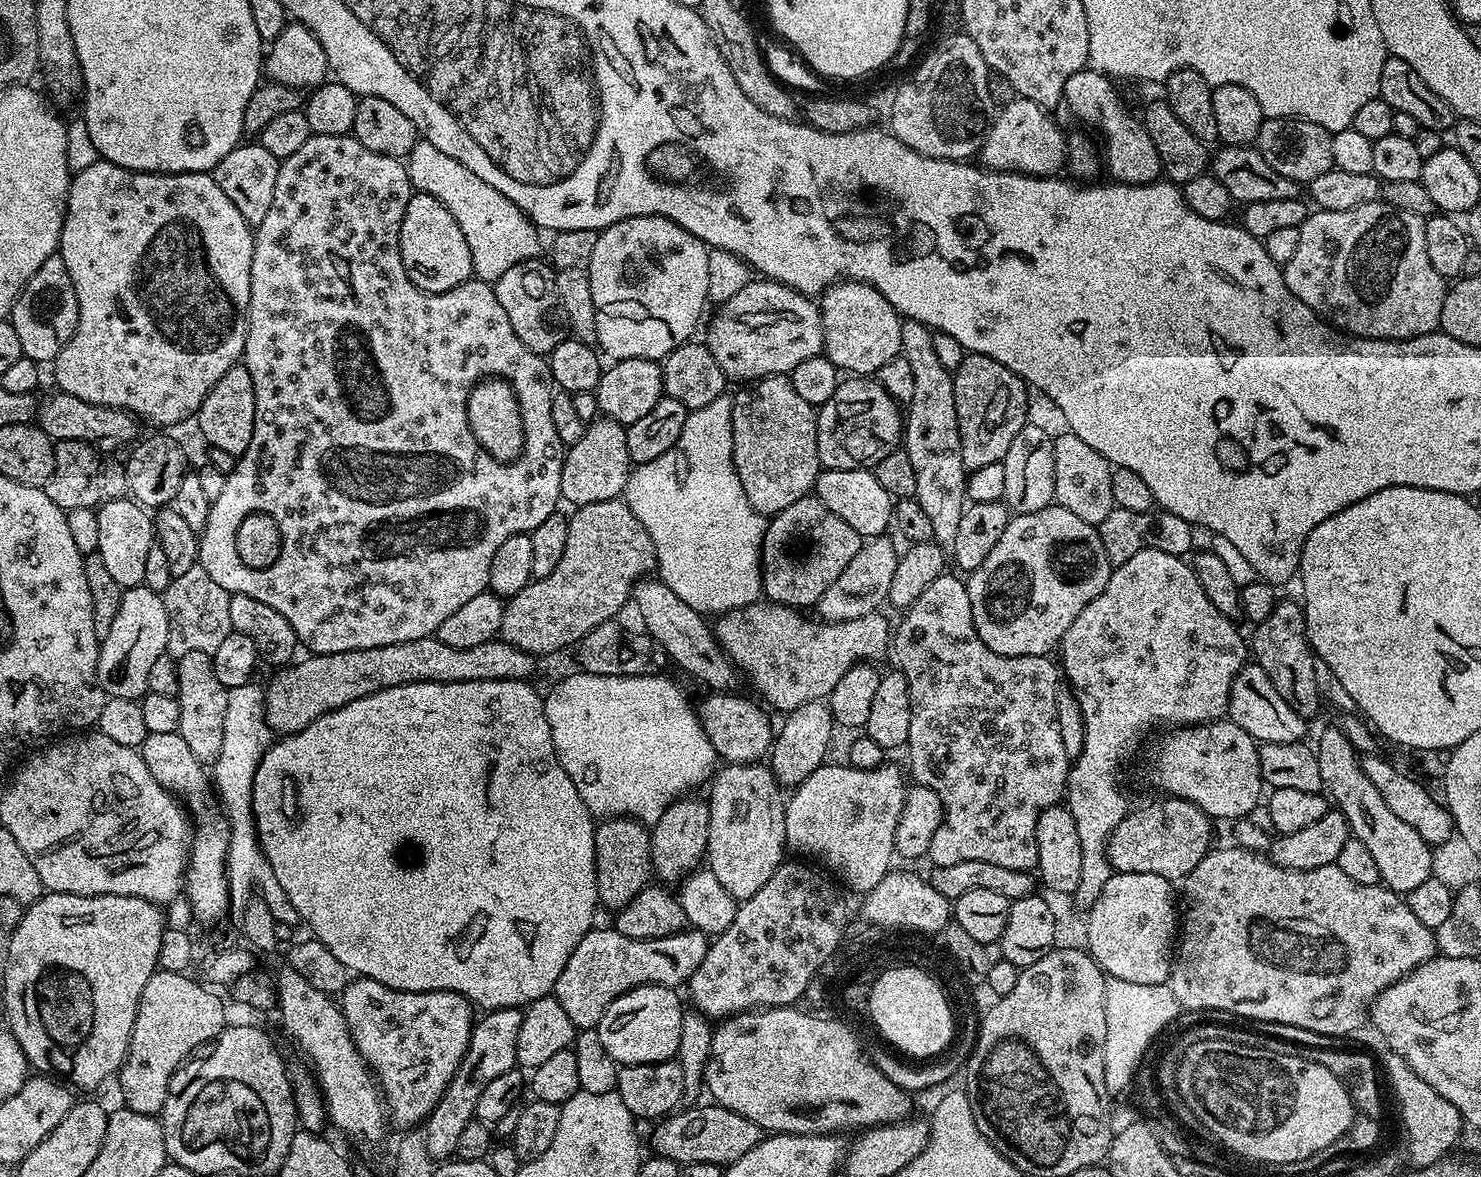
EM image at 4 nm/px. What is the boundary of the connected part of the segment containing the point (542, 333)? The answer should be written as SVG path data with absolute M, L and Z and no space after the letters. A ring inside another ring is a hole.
M540 258L518 262L518 266L510 266L502 278L494 281L498 302L502 302L502 310L506 310L506 318L510 318L514 334L518 334L518 338L531 352L537 352L542 357L551 354L566 336L556 302L555 281L556 272L551 263Z

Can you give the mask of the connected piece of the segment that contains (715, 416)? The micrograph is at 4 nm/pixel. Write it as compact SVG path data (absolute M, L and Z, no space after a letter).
M725 394L714 398L714 402L708 403L707 406L691 409L686 418L686 426L682 426L682 434L678 434L678 442L674 442L674 446L670 446L666 454L654 458L654 462L635 465L628 474L628 485L622 493L624 503L630 506L634 518L638 518L638 522L650 534L650 542L654 542L658 579L666 586L670 586L670 590L674 590L674 594L678 594L678 598L682 598L686 606L697 610L745 608L747 604L757 603L762 596L762 541L766 520L750 506L746 498L746 490L742 490L742 482L738 478L736 467L732 464L732 401L733 397Z

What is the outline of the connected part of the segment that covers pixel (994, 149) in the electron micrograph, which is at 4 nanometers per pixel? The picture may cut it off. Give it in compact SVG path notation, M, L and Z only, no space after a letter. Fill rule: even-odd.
M1012 98L1004 109L995 113L980 147L978 160L993 172L1020 172L1024 176L1055 177L1066 164L1070 147L1069 137L1052 120L1045 109L1023 98Z

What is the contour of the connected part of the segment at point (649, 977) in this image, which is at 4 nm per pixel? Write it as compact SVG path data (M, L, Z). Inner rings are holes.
M593 926L582 942L578 942L574 954L570 954L570 962L566 962L562 974L558 974L555 998L562 1002L562 1010L566 1010L577 1030L595 1029L610 1002L638 986L657 984L679 989L687 985L694 970L702 966L709 943L707 935L695 930L675 932L673 936L653 940L635 940L626 938L626 934L616 931L615 927Z

